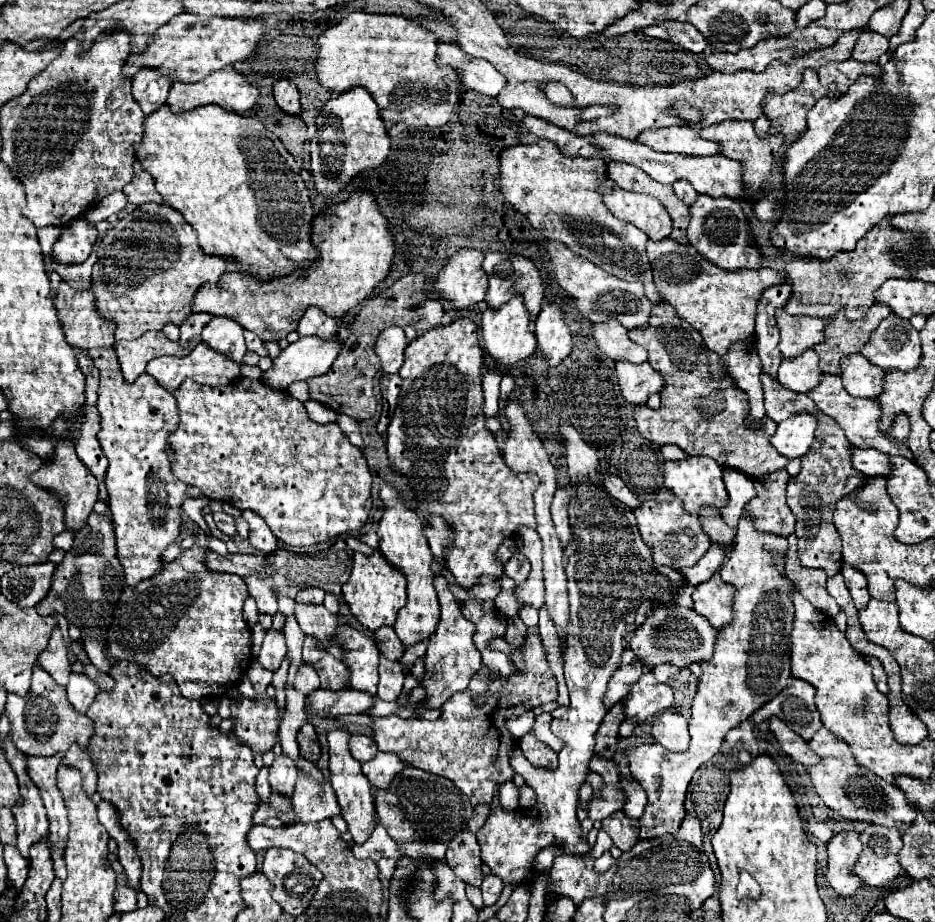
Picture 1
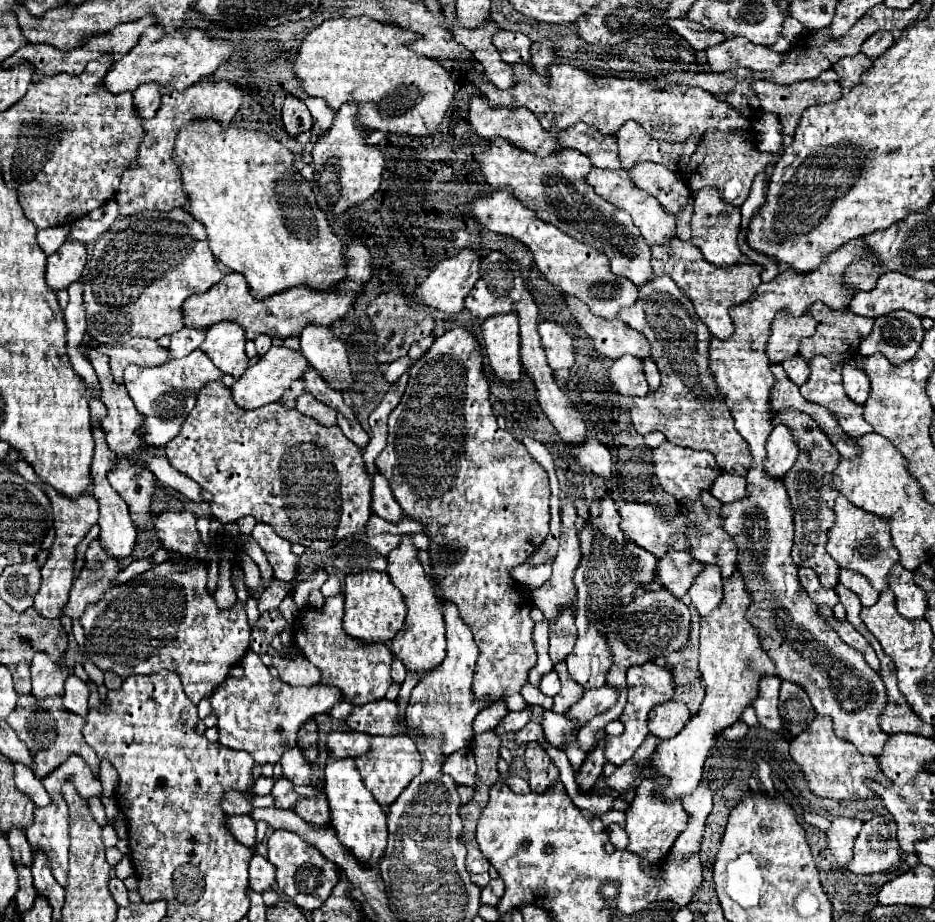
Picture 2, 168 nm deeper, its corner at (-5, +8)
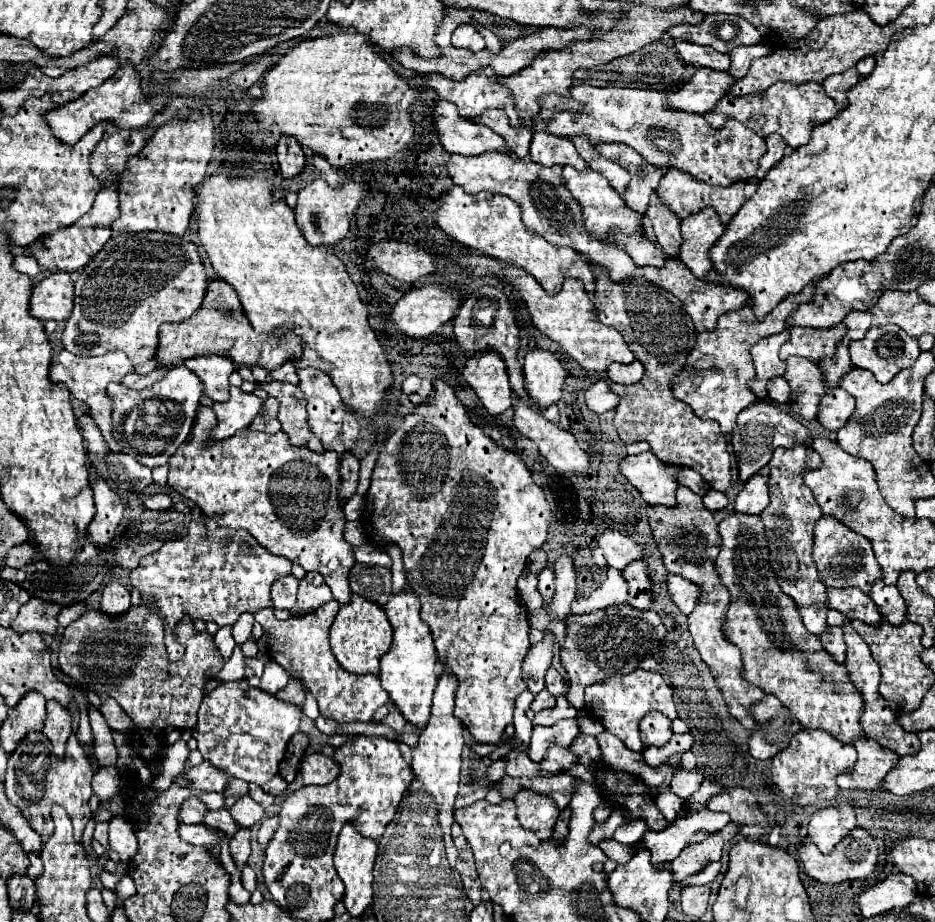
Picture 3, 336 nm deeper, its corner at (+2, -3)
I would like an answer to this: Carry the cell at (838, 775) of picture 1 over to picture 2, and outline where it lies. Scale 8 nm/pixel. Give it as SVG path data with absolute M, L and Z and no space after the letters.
M815 717L815 721L809 725L809 729L801 735L797 735L791 741L789 747L791 757L799 763L801 771L805 773L805 779L811 787L811 791L819 797L829 797L835 801L869 801L875 799L875 791L865 783L865 779L877 781L883 787L887 787L891 781L881 773L879 761L871 755L861 755L853 743L839 739L833 733L831 717Z

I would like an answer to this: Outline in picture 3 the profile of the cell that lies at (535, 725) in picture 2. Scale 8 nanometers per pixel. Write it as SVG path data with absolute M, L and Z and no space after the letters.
M496 760L490 764L490 768L486 770L486 778L488 782L498 782L502 776L504 776L504 766L506 766L506 760Z

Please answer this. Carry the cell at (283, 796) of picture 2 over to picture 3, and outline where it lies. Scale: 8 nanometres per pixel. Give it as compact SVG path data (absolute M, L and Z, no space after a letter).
M270 816L268 820L262 820L260 830L258 830L258 844L262 850L268 848L268 842L272 840L276 826L278 826L278 816Z

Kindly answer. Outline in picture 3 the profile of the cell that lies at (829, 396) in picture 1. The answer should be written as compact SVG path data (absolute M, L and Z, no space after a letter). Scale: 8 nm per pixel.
M790 356L786 364L788 368L784 378L792 388L788 408L792 410L792 414L804 420L814 420L818 412L818 400L828 390L822 382L822 372L814 362L800 356Z

